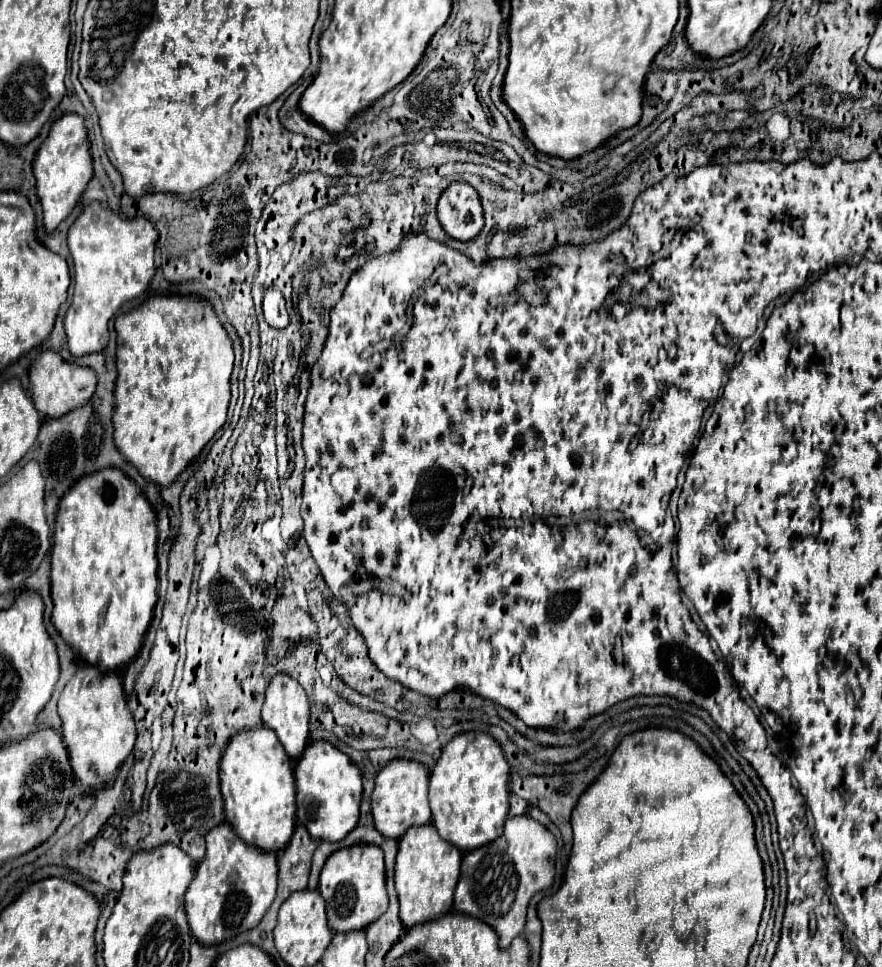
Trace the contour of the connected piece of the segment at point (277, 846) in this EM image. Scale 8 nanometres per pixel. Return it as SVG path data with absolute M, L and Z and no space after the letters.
M258 726L232 736L222 754L218 774L224 814L234 830L238 830L238 836L262 850L282 850L296 826L296 786L292 762L282 750L274 730Z

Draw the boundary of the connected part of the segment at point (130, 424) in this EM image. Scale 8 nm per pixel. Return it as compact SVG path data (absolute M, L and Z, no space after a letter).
M154 296L136 310L116 318L116 408L114 408L114 444L120 454L138 468L138 472L158 484L170 484L190 460L224 426L230 402L232 340L228 338L214 306L198 296Z

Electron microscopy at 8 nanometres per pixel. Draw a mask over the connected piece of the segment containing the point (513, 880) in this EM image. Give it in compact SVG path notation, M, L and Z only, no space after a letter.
M510 816L500 838L464 854L460 880L454 892L454 908L494 926L500 944L508 946L512 938L524 930L530 898L538 890L552 886L554 858L556 840L540 822L528 816Z

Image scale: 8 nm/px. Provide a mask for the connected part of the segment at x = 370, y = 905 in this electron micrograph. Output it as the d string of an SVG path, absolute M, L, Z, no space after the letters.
M354 844L350 848L336 850L328 856L318 886L326 900L328 926L334 932L364 930L370 926L370 922L378 920L388 906L384 884L384 852L372 844Z

